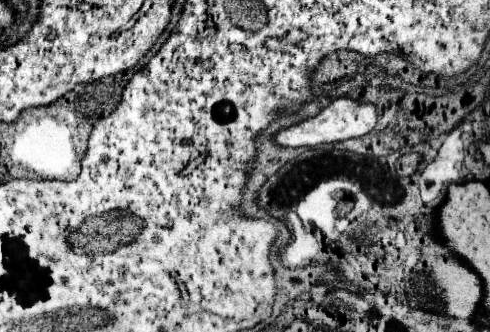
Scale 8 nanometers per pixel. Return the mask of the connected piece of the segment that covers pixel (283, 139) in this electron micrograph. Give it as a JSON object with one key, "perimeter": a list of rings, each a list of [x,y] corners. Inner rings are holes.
{"perimeter":[[[348,97],[336,99],[330,103],[324,111],[320,111],[316,117],[294,125],[290,129],[284,129],[276,135],[276,141],[284,147],[314,147],[314,145],[326,145],[326,143],[340,143],[346,139],[356,139],[360,135],[368,135],[378,125],[378,107],[366,101],[354,101]]]}

